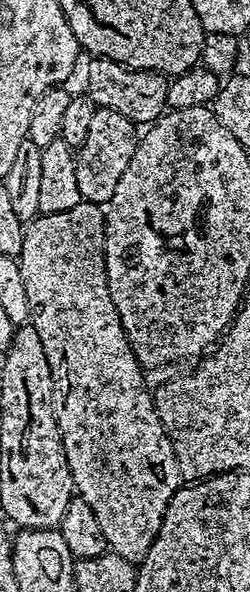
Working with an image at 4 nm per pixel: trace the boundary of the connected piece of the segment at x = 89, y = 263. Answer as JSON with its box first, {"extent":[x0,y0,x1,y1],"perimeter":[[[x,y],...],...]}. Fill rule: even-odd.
{"extent":[18,200,182,564],"perimeter":[[[83,200],[74,208],[69,208],[67,212],[40,214],[27,223],[18,261],[22,272],[22,285],[26,287],[26,300],[30,300],[30,312],[28,313],[30,324],[42,340],[42,348],[46,348],[46,356],[52,369],[52,389],[58,399],[54,406],[56,423],[60,429],[60,438],[64,441],[64,451],[66,452],[66,460],[70,464],[75,493],[84,498],[86,504],[90,504],[90,508],[94,508],[94,514],[98,516],[98,524],[108,541],[108,550],[122,556],[130,563],[139,564],[144,561],[146,552],[150,552],[150,544],[154,544],[154,540],[158,536],[166,508],[182,485],[182,479],[180,479],[182,467],[180,461],[176,459],[176,448],[172,445],[171,433],[166,429],[164,419],[156,410],[153,391],[148,391],[148,386],[144,383],[145,367],[140,365],[140,361],[136,358],[136,351],[128,343],[128,337],[122,328],[122,320],[118,316],[118,312],[114,308],[114,300],[110,296],[106,260],[104,259],[105,221],[105,211],[97,203]]]}

